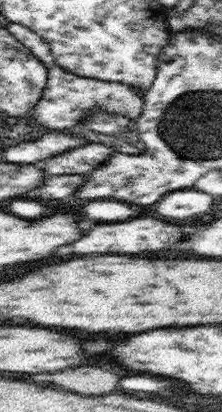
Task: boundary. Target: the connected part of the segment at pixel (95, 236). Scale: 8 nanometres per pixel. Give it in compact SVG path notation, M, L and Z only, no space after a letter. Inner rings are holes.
M136 218L120 224L100 224L94 226L92 230L82 232L80 240L74 244L68 244L74 254L138 254L146 250L164 250L168 244L178 244L186 234L180 232L178 226L166 224L156 218Z

